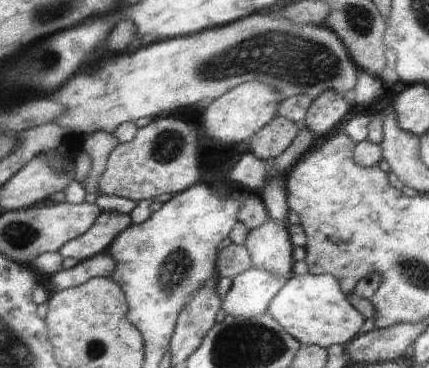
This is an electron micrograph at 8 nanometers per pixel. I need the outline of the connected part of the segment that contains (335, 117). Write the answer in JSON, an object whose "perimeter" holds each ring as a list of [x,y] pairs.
{"perimeter":[[[328,90],[311,101],[307,118],[302,122],[302,125],[310,128],[315,137],[326,136],[346,116],[351,103],[352,101],[346,95],[336,92],[336,90]]]}

